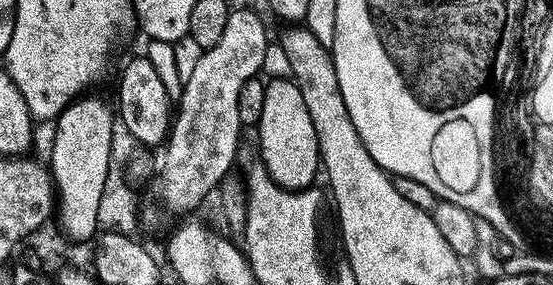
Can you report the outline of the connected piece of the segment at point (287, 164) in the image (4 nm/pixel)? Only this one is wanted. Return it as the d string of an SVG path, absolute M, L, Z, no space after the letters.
M274 79L266 86L259 131L259 154L273 180L288 191L310 190L316 184L313 182L317 175L319 179L323 171L319 137L315 137L315 125L311 121L311 112L303 102L303 93L299 93L292 79Z

